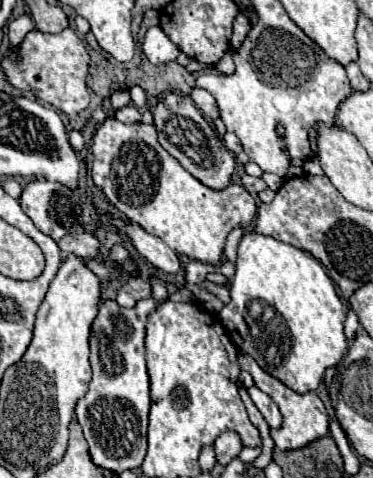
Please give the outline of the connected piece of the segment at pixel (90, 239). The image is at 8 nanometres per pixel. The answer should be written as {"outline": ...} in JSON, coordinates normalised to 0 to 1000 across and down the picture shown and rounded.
{"outline":[[[190,487],[158,504],[158,521],[169,529],[190,529],[206,538],[255,538],[265,533],[265,500],[249,487]]]}

